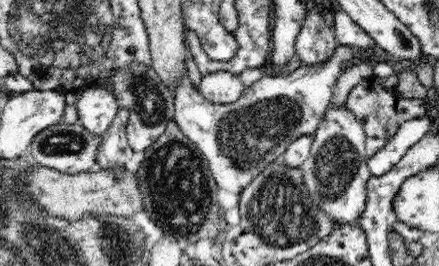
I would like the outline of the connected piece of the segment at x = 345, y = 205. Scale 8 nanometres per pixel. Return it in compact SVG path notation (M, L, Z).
M344 105L331 107L312 137L309 157L300 167L309 199L314 200L315 207L325 212L335 226L357 225L367 206L367 184L372 176L367 164L364 125Z

